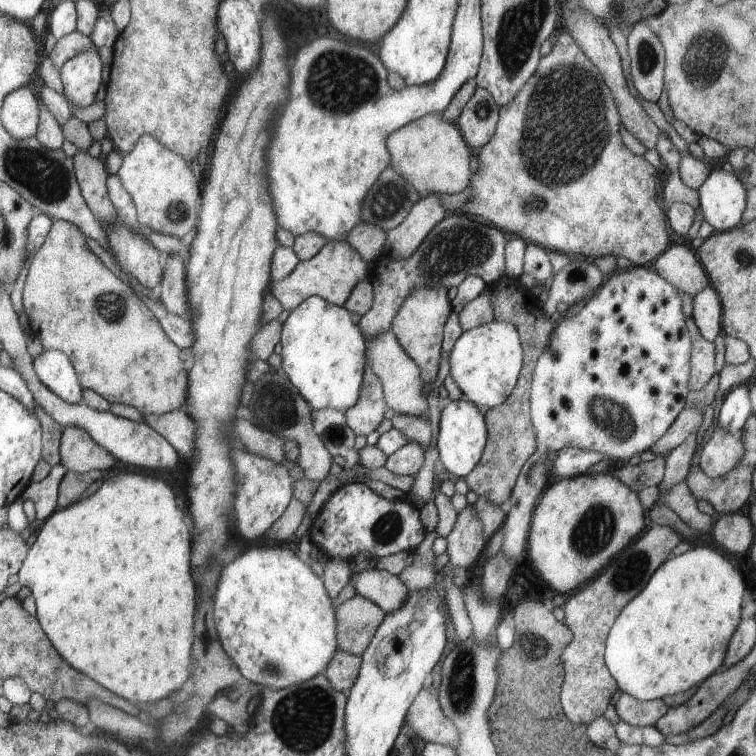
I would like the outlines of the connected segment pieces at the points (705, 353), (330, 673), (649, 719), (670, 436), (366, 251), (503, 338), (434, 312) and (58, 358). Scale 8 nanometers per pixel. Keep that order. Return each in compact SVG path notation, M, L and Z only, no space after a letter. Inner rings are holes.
M686 318L692 338L696 338L696 354L692 354L692 390L702 390L716 374L714 368L714 341L705 339L694 318Z
M340 651L332 657L331 664L323 670L337 691L348 692L355 684L362 668L363 658L346 651Z
M623 693L615 705L622 721L635 727L655 726L670 708L662 699L640 701Z
M694 407L684 409L674 424L671 425L671 428L656 441L655 445L651 446L650 450L655 455L660 456L665 456L669 452L672 452L672 449L682 444L691 432L697 432L702 424L703 412L704 411Z
M360 221L347 236L347 240L362 258L370 263L382 253L387 239L387 232L378 225Z
M492 321L463 331L449 357L451 375L468 401L487 409L511 396L523 370L523 345L514 323Z
M442 285L416 287L403 302L402 309L395 316L395 321L392 321L392 332L399 339L403 349L418 363L425 384L432 384L430 380L436 378L440 348L442 348L442 330L450 312L454 310L446 294L448 294L448 288Z
M59 350L42 351L33 358L33 367L38 378L62 400L73 405L82 401L84 388L67 354Z

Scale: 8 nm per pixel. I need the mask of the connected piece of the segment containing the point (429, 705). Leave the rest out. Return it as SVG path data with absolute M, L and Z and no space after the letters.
M424 684L419 696L415 698L407 712L406 724L426 743L438 743L452 747L458 746L457 726L442 712L437 694L429 684Z

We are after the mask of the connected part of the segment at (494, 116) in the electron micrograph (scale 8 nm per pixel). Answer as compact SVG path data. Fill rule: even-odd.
M484 87L476 89L474 96L467 102L457 125L472 148L482 149L491 141L498 128L499 107L494 95Z

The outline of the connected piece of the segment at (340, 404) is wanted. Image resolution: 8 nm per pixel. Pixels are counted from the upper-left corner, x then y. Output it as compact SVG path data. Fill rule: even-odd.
M312 295L302 305L292 309L288 319L283 322L279 342L282 344L282 370L307 399L312 410L335 408L345 411L359 401L363 374L367 366L364 360L365 336L362 336L363 332L360 332L360 329L358 324L352 322L352 316L346 307L340 308L318 295Z

